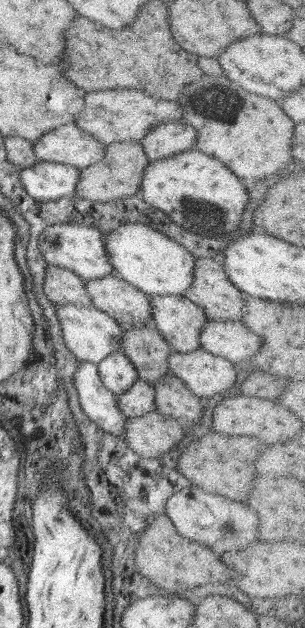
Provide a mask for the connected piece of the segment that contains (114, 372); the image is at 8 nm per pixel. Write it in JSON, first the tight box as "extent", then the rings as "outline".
{"extent":[97,351,139,396],"outline":[[[122,351],[114,352],[97,364],[103,385],[115,396],[130,390],[139,379],[135,365]]]}

